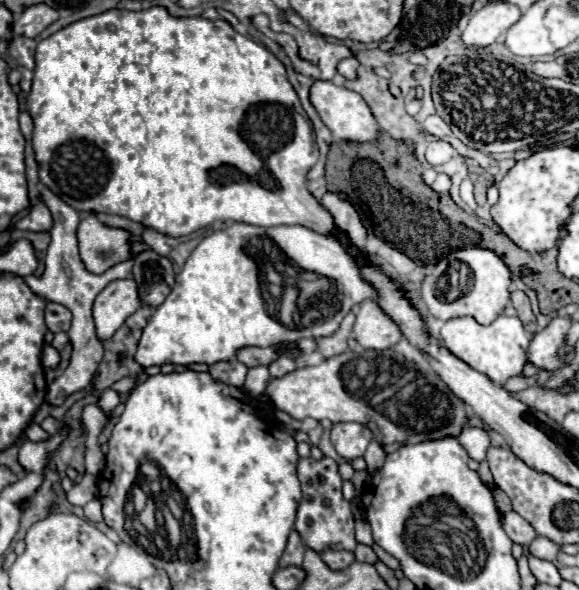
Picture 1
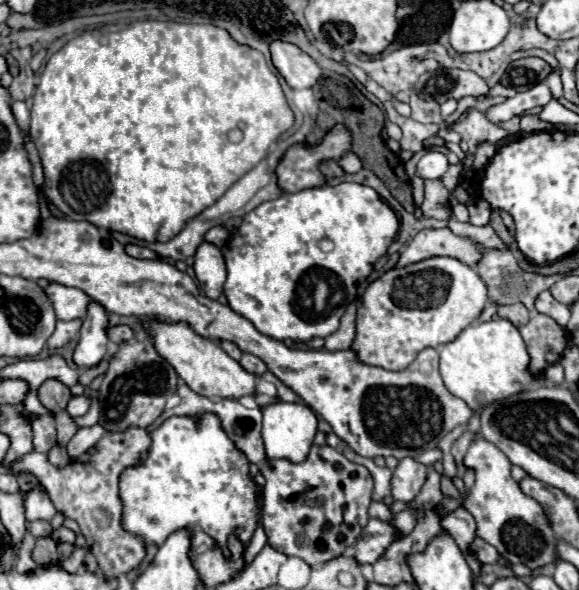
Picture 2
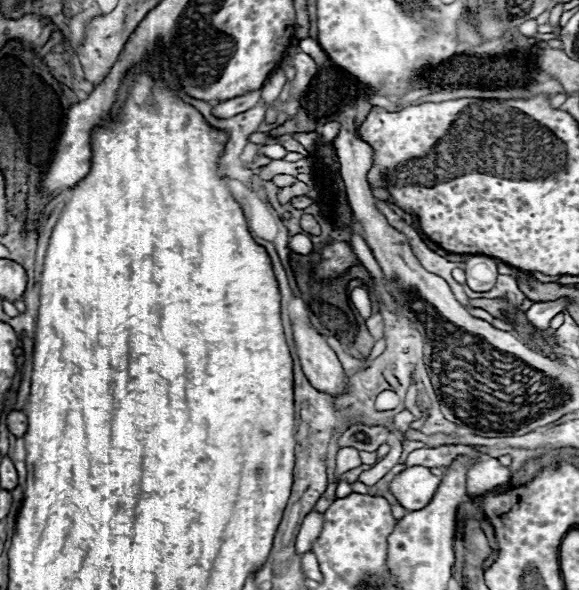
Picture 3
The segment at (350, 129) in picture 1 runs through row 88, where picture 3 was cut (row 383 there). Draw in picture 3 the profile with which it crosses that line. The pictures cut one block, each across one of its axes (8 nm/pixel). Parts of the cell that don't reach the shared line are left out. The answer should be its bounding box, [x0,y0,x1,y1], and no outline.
[292,322,348,396]

